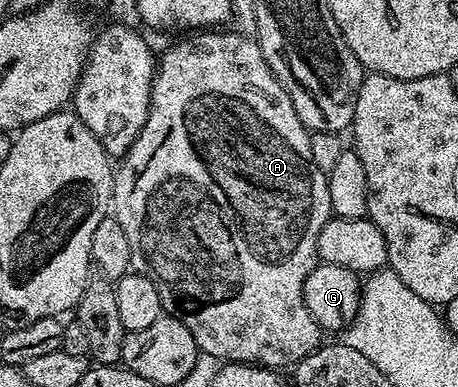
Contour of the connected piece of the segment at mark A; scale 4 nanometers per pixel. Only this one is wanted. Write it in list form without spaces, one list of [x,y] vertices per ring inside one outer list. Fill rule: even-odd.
[[[204,28],[198,32],[188,33],[180,42],[168,48],[157,62],[155,79],[151,85],[151,107],[149,116],[133,144],[122,155],[120,164],[114,171],[115,189],[113,191],[113,217],[129,239],[129,256],[131,270],[137,274],[145,274],[157,288],[157,296],[161,296],[164,315],[179,318],[189,332],[193,332],[193,340],[197,340],[200,351],[206,357],[214,358],[223,364],[258,364],[264,368],[294,367],[295,363],[309,356],[321,345],[321,331],[317,320],[309,316],[309,308],[305,308],[305,280],[309,272],[319,265],[319,249],[317,236],[321,236],[321,228],[333,216],[329,204],[329,188],[327,176],[313,162],[310,152],[311,134],[307,126],[297,116],[297,108],[293,108],[293,100],[289,100],[289,92],[281,88],[281,84],[273,76],[265,56],[261,52],[254,37],[234,34],[227,28]]]

